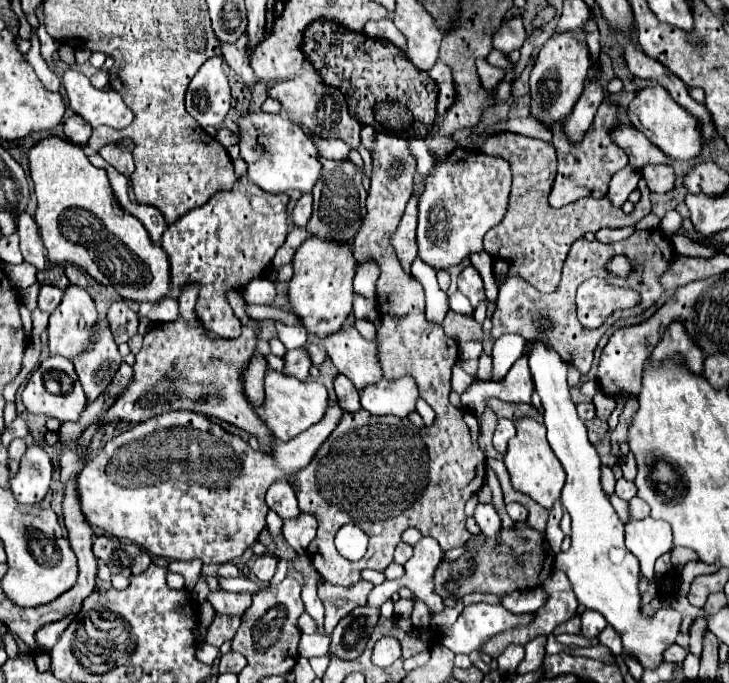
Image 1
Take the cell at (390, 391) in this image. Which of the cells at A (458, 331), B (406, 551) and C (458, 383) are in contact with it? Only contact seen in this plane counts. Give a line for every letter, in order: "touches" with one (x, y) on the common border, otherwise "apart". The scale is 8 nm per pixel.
A: apart
B: apart
C: apart

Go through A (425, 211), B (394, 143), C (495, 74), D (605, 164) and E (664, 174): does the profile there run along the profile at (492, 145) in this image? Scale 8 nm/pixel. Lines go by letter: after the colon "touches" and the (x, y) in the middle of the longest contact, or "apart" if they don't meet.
A: touches (509, 193)
B: apart
C: apart
D: touches (553, 183)
E: touches (646, 183)

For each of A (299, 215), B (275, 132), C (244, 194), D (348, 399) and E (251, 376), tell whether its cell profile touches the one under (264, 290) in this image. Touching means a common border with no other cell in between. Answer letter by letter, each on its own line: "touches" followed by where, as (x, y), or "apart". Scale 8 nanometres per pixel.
A: apart
B: apart
C: touches (252, 280)
D: apart
E: apart

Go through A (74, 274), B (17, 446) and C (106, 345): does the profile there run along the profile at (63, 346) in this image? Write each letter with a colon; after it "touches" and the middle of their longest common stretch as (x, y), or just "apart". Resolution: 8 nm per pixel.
A: touches (77, 286)
B: apart
C: touches (87, 349)

